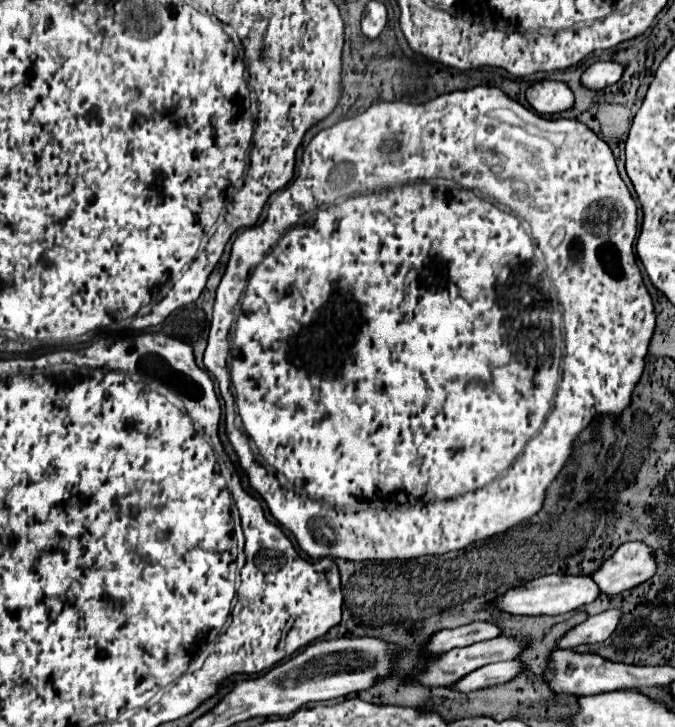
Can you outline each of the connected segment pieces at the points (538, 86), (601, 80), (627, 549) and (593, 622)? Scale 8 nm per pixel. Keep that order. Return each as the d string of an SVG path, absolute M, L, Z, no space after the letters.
M541 80L527 88L527 102L537 114L555 114L573 106L573 94L563 82Z
M595 62L581 74L581 84L589 90L603 90L615 84L623 74L623 66L617 62Z
M643 542L621 544L593 574L589 574L601 592L619 594L655 574L655 560L649 546Z
M607 610L597 616L589 616L585 622L569 628L559 640L557 648L575 648L579 644L595 644L607 640L619 622L617 610Z

